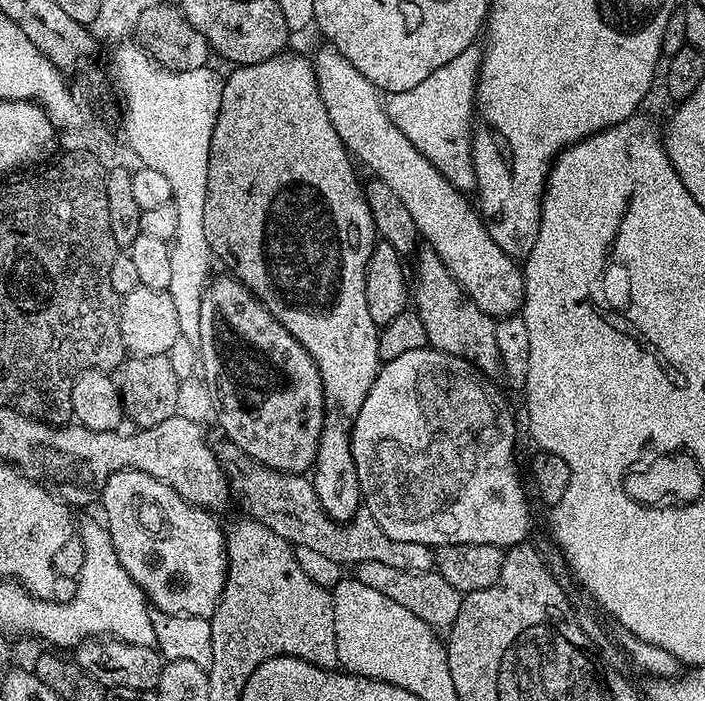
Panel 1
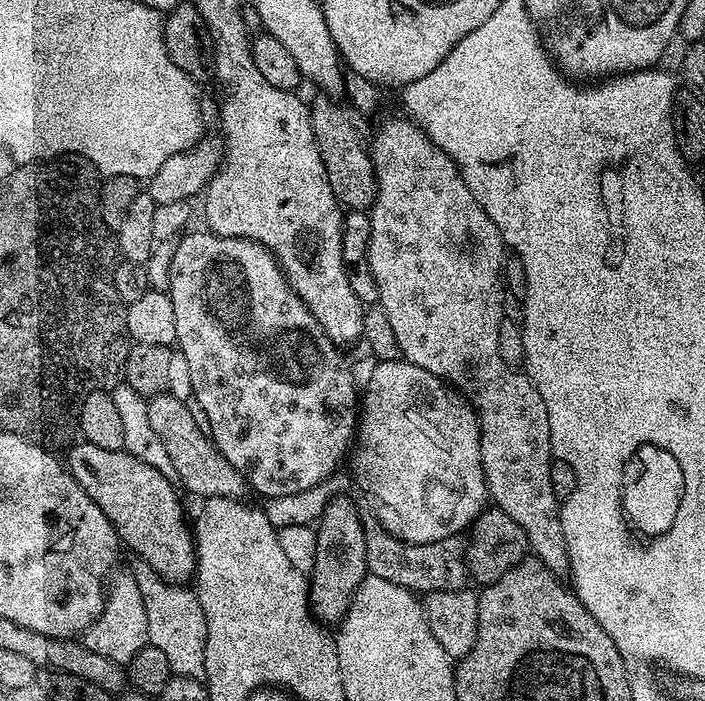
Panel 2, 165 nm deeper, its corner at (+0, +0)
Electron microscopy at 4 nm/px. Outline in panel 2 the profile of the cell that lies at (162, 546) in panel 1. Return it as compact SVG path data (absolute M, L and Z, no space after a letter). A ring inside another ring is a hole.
M87 442L79 443L73 443L67 449L69 452L66 467L80 483L82 490L86 490L90 498L94 498L102 514L110 518L116 535L120 537L121 545L125 549L133 548L135 555L144 559L163 580L168 580L171 584L187 585L196 575L196 542L189 521L188 524L184 521L184 508L176 497L177 485L165 473L154 470L154 466L146 466L146 462L134 458L126 450L115 452L102 450L102 446Z

